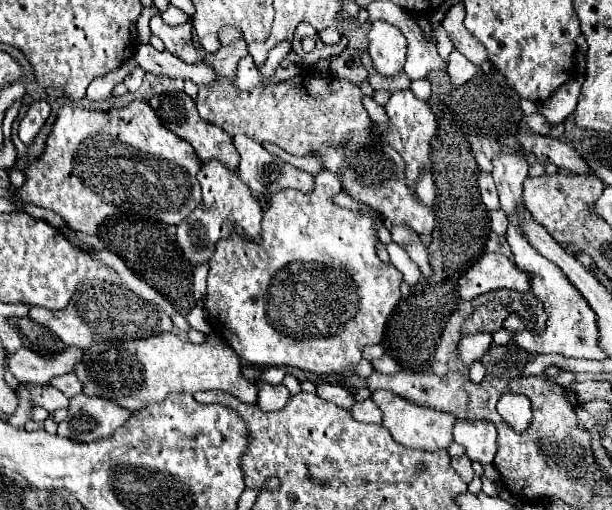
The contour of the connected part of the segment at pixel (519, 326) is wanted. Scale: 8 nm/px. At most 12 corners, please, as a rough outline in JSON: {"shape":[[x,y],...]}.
{"shape":[[517,314],[510,315],[503,328],[510,331],[531,331]]}

